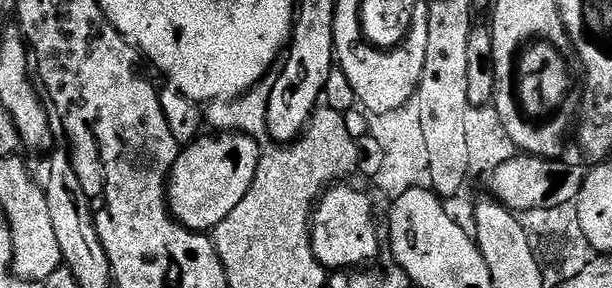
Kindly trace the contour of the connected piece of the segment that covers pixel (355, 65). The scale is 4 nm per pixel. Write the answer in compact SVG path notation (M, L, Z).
M422 18L415 23L413 38L408 38L404 53L395 56L381 57L369 53L369 49L363 45L363 39L336 38L337 67L345 68L348 82L352 82L352 90L361 107L378 108L376 112L379 117L411 103L412 94L418 90L418 77L424 70L425 53L426 22Z

